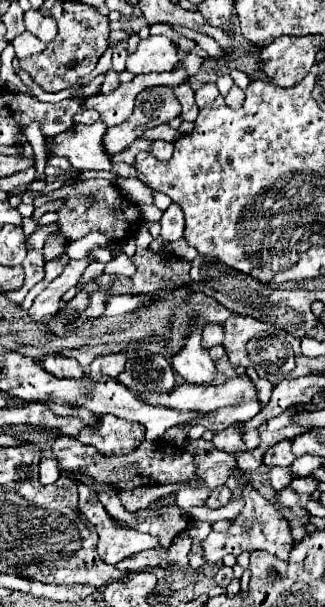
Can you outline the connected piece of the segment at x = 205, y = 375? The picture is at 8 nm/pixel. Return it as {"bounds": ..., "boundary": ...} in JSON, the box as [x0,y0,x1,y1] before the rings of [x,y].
{"bounds":[173,320,217,386],"boundary":[[[197,320],[189,328],[189,338],[185,340],[183,350],[173,356],[173,368],[183,376],[185,382],[209,386],[213,384],[217,370],[209,352],[201,348],[201,330],[203,330],[201,320]]]}

